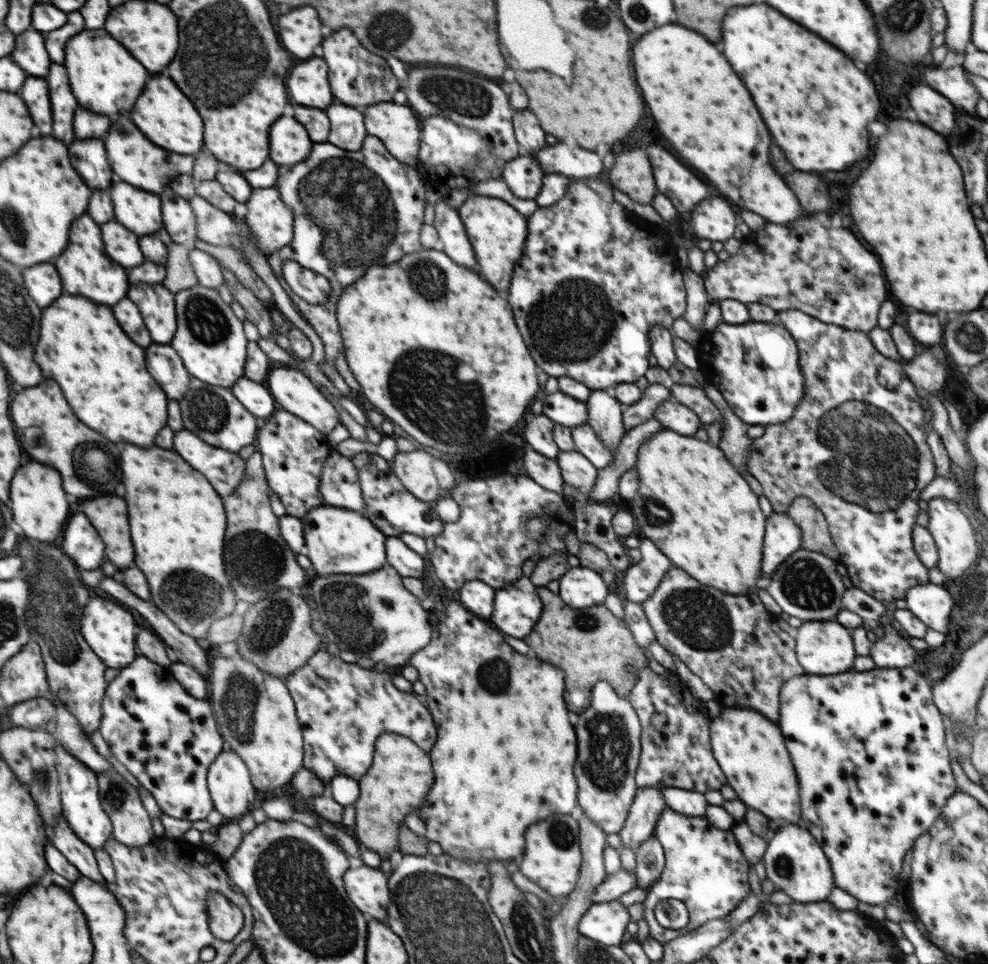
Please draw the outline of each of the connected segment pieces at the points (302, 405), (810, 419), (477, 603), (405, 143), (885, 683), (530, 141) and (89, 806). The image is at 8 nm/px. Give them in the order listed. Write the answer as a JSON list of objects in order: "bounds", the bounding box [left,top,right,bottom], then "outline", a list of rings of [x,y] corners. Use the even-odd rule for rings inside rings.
[{"bounds":[266,366,339,435],"outline":[[[290,366],[272,369],[268,373],[266,384],[268,385],[268,391],[278,405],[278,409],[287,410],[295,417],[301,418],[302,421],[308,422],[316,430],[328,435],[339,424],[338,412],[334,409],[332,403],[323,396],[318,386],[302,371]]]},{"bounds":[746,310,936,602],"outline":[[[801,310],[777,313],[780,325],[788,330],[800,352],[804,397],[790,420],[763,426],[764,434],[752,442],[746,468],[761,483],[773,512],[785,513],[794,497],[810,497],[825,516],[832,541],[839,550],[839,561],[846,566],[854,587],[880,602],[904,599],[908,589],[929,583],[929,568],[918,558],[912,539],[920,510],[917,501],[924,488],[936,478],[933,454],[924,431],[928,423],[924,421],[921,397],[905,373],[904,362],[876,350],[868,333],[828,325]],[[880,366],[894,368],[900,374],[897,388],[891,390],[880,385],[877,380]]]},{"bounds":[455,579,496,622],"outline":[[[478,579],[466,581],[462,588],[455,592],[456,600],[459,600],[466,609],[489,622],[494,613],[495,594],[496,590]]]},{"bounds":[364,104,420,165],"outline":[[[376,104],[364,110],[368,136],[380,138],[388,152],[402,163],[417,165],[420,148],[420,122],[406,104]]]},{"bounds":[780,668,958,904],"outline":[[[878,668],[864,672],[854,671],[820,676],[819,674],[804,673],[788,679],[781,686],[780,691],[780,730],[786,738],[786,748],[792,756],[792,764],[798,772],[799,795],[801,803],[802,826],[814,836],[818,845],[822,847],[832,868],[835,886],[855,896],[860,902],[880,904],[889,902],[896,894],[898,874],[902,871],[903,859],[908,850],[913,848],[914,841],[924,834],[932,823],[939,818],[945,808],[948,798],[958,789],[950,767],[950,754],[945,743],[945,728],[941,712],[934,700],[930,684],[919,668]]]},{"bounds":[513,110,546,151],"outline":[[[530,110],[516,112],[513,128],[519,146],[528,151],[540,150],[546,146],[546,134],[538,124],[538,118]]]},{"bounds":[59,748,113,850],"outline":[[[60,748],[60,775],[59,786],[64,786],[64,819],[71,824],[72,830],[83,839],[92,850],[102,849],[112,837],[113,826],[110,823],[108,814],[104,812],[100,805],[99,785],[97,784],[97,774],[80,762],[66,748]]]}]

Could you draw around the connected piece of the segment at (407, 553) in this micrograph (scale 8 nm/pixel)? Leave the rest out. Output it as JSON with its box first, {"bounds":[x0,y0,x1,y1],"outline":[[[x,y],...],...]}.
{"bounds":[385,537,424,578],"outline":[[[388,537],[385,542],[387,565],[401,577],[421,578],[424,557],[410,549],[399,537]]]}

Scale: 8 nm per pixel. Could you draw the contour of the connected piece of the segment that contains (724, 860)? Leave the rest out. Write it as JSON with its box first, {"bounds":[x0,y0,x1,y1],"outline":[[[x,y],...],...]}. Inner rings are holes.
{"bounds":[644,807,751,945],"outline":[[[669,807],[658,818],[654,836],[662,844],[665,866],[660,877],[649,886],[644,905],[644,919],[649,926],[649,936],[662,945],[687,935],[691,930],[712,920],[727,916],[751,891],[748,882],[750,864],[743,855],[739,842],[731,829],[722,830],[703,817],[679,814]],[[675,898],[688,907],[689,921],[686,927],[672,930],[660,926],[655,918],[656,905],[661,900]]]}

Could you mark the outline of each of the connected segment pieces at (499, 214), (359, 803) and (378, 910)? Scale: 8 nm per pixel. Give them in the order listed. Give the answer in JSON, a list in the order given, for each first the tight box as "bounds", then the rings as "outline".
[{"bounds":[457,193,528,296],"outline":[[[473,193],[464,201],[464,204],[458,207],[457,211],[465,225],[470,244],[472,244],[477,266],[480,266],[480,274],[484,276],[488,284],[494,286],[494,290],[508,296],[510,278],[522,258],[528,236],[527,217],[500,198]]]},{"bounds":[351,734,433,860],"outline":[[[380,734],[375,743],[372,765],[358,781],[359,796],[353,805],[356,809],[356,823],[351,831],[355,839],[370,850],[380,853],[382,860],[390,860],[392,852],[400,851],[400,825],[404,825],[408,814],[423,804],[433,779],[431,759],[420,746],[401,734]]]},{"bounds":[344,868,391,920],"outline":[[[350,868],[344,874],[344,886],[350,900],[358,910],[370,914],[376,920],[384,920],[391,904],[391,891],[388,890],[389,878],[381,868]]]}]

